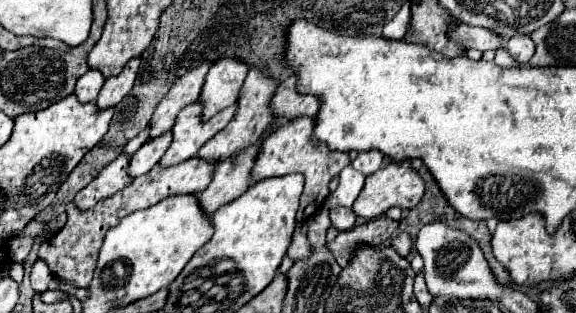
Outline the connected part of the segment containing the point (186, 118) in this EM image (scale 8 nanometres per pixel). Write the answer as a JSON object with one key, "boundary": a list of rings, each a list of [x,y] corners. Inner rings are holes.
{"boundary":[[[194,101],[188,107],[184,107],[172,127],[172,145],[168,147],[168,151],[164,153],[164,157],[160,159],[160,165],[178,165],[190,157],[194,157],[200,147],[214,137],[220,129],[226,127],[226,123],[236,115],[238,103],[232,107],[226,107],[224,111],[216,113],[212,119],[204,121],[202,119],[202,101]]]}

